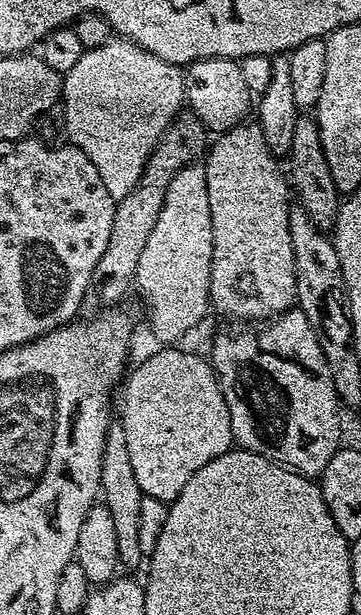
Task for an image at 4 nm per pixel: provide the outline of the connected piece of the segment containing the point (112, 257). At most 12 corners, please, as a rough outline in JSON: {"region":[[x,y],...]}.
{"region":[[173,118],[133,192],[116,200],[107,249],[81,302],[116,308],[134,286],[168,185],[207,129]]}

